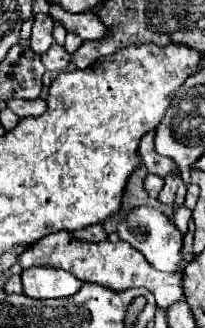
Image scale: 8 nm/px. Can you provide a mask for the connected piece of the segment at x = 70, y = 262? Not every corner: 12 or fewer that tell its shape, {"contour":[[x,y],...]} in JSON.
{"contour":[[48,235],[20,255],[112,291],[146,287],[164,311],[182,275],[154,269],[126,241]]}

